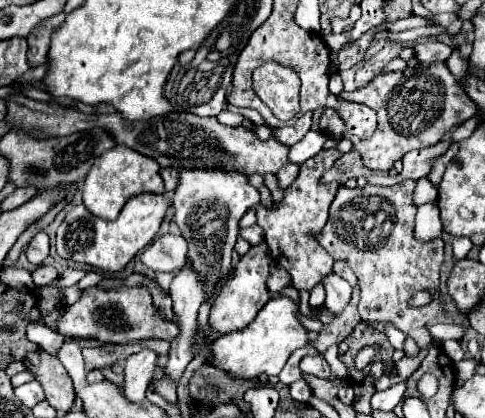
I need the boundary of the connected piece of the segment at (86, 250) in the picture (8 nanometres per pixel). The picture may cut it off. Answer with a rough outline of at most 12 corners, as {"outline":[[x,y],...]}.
{"outline":[[167,196],[129,198],[109,222],[79,204],[55,242],[61,258],[117,274],[155,238]]}

